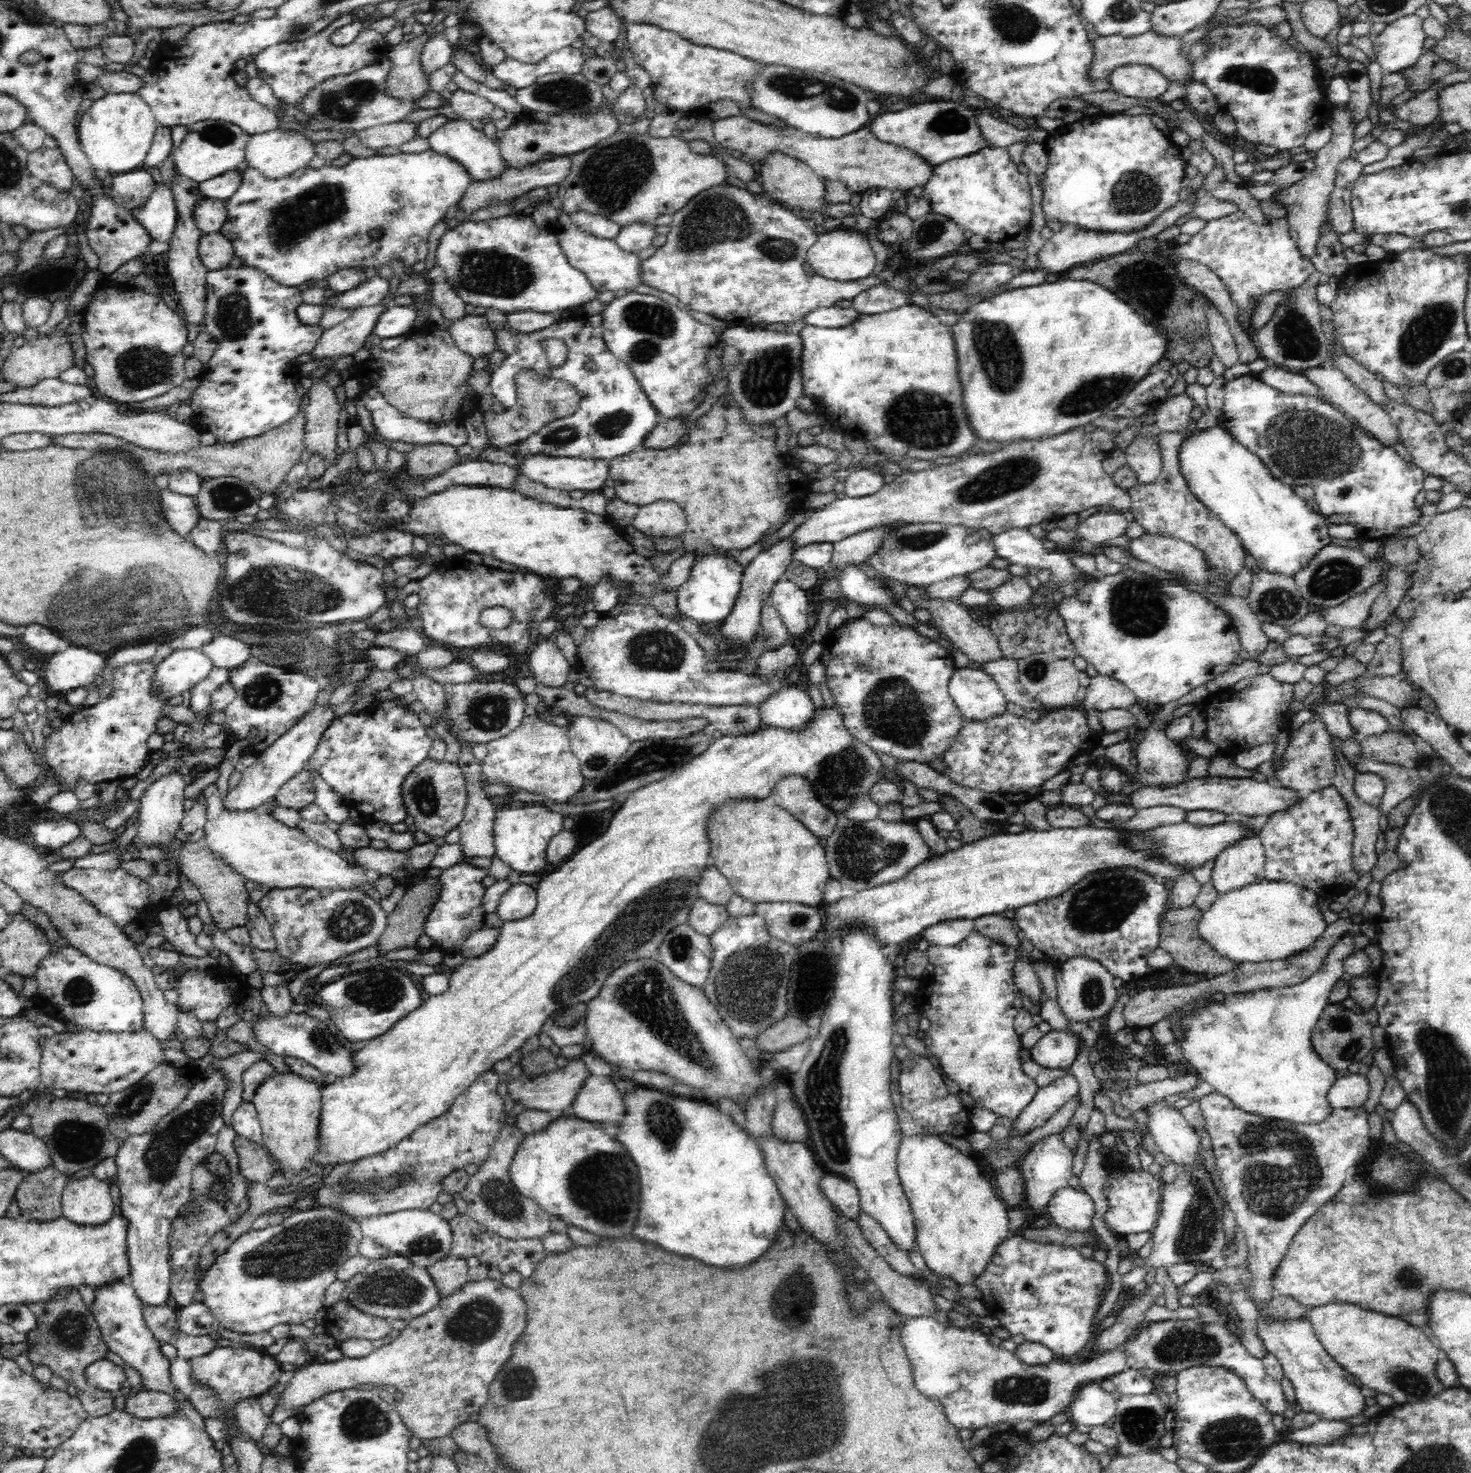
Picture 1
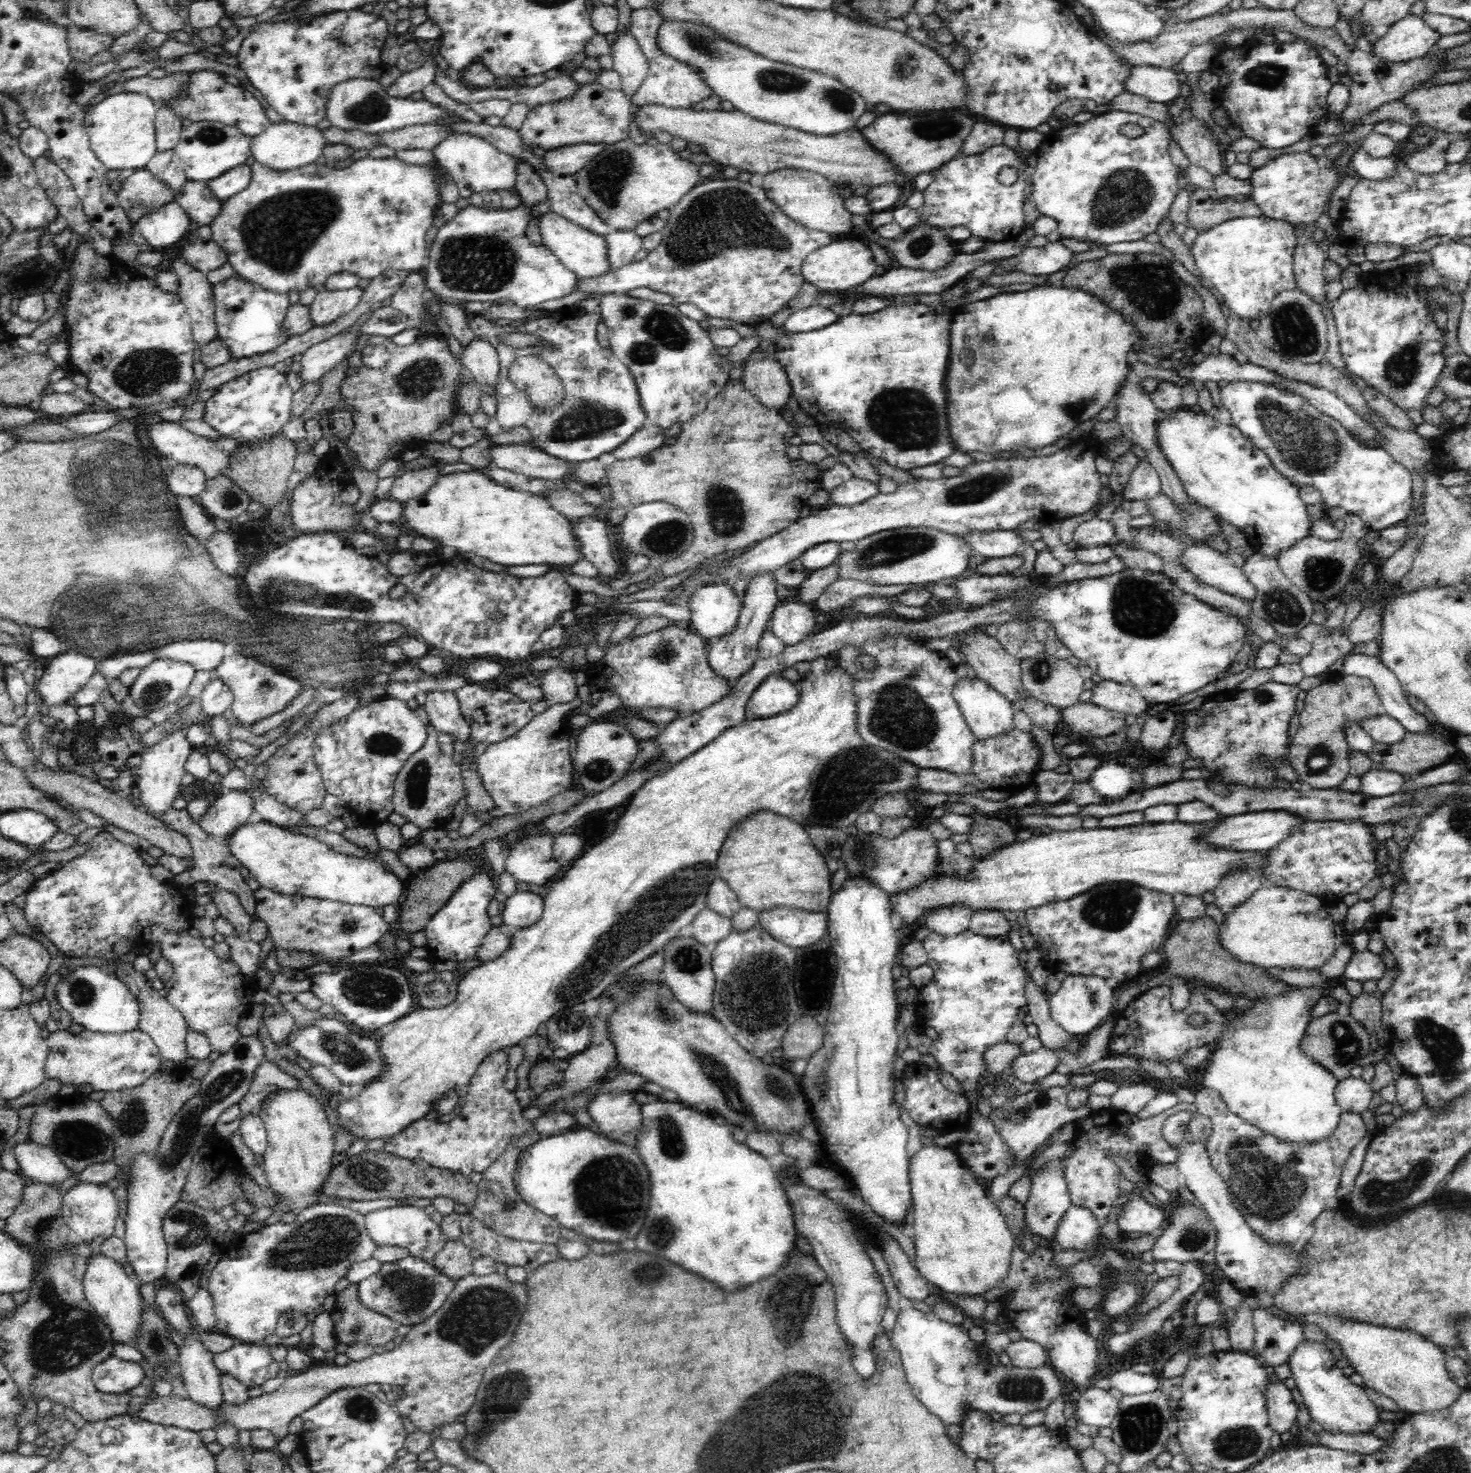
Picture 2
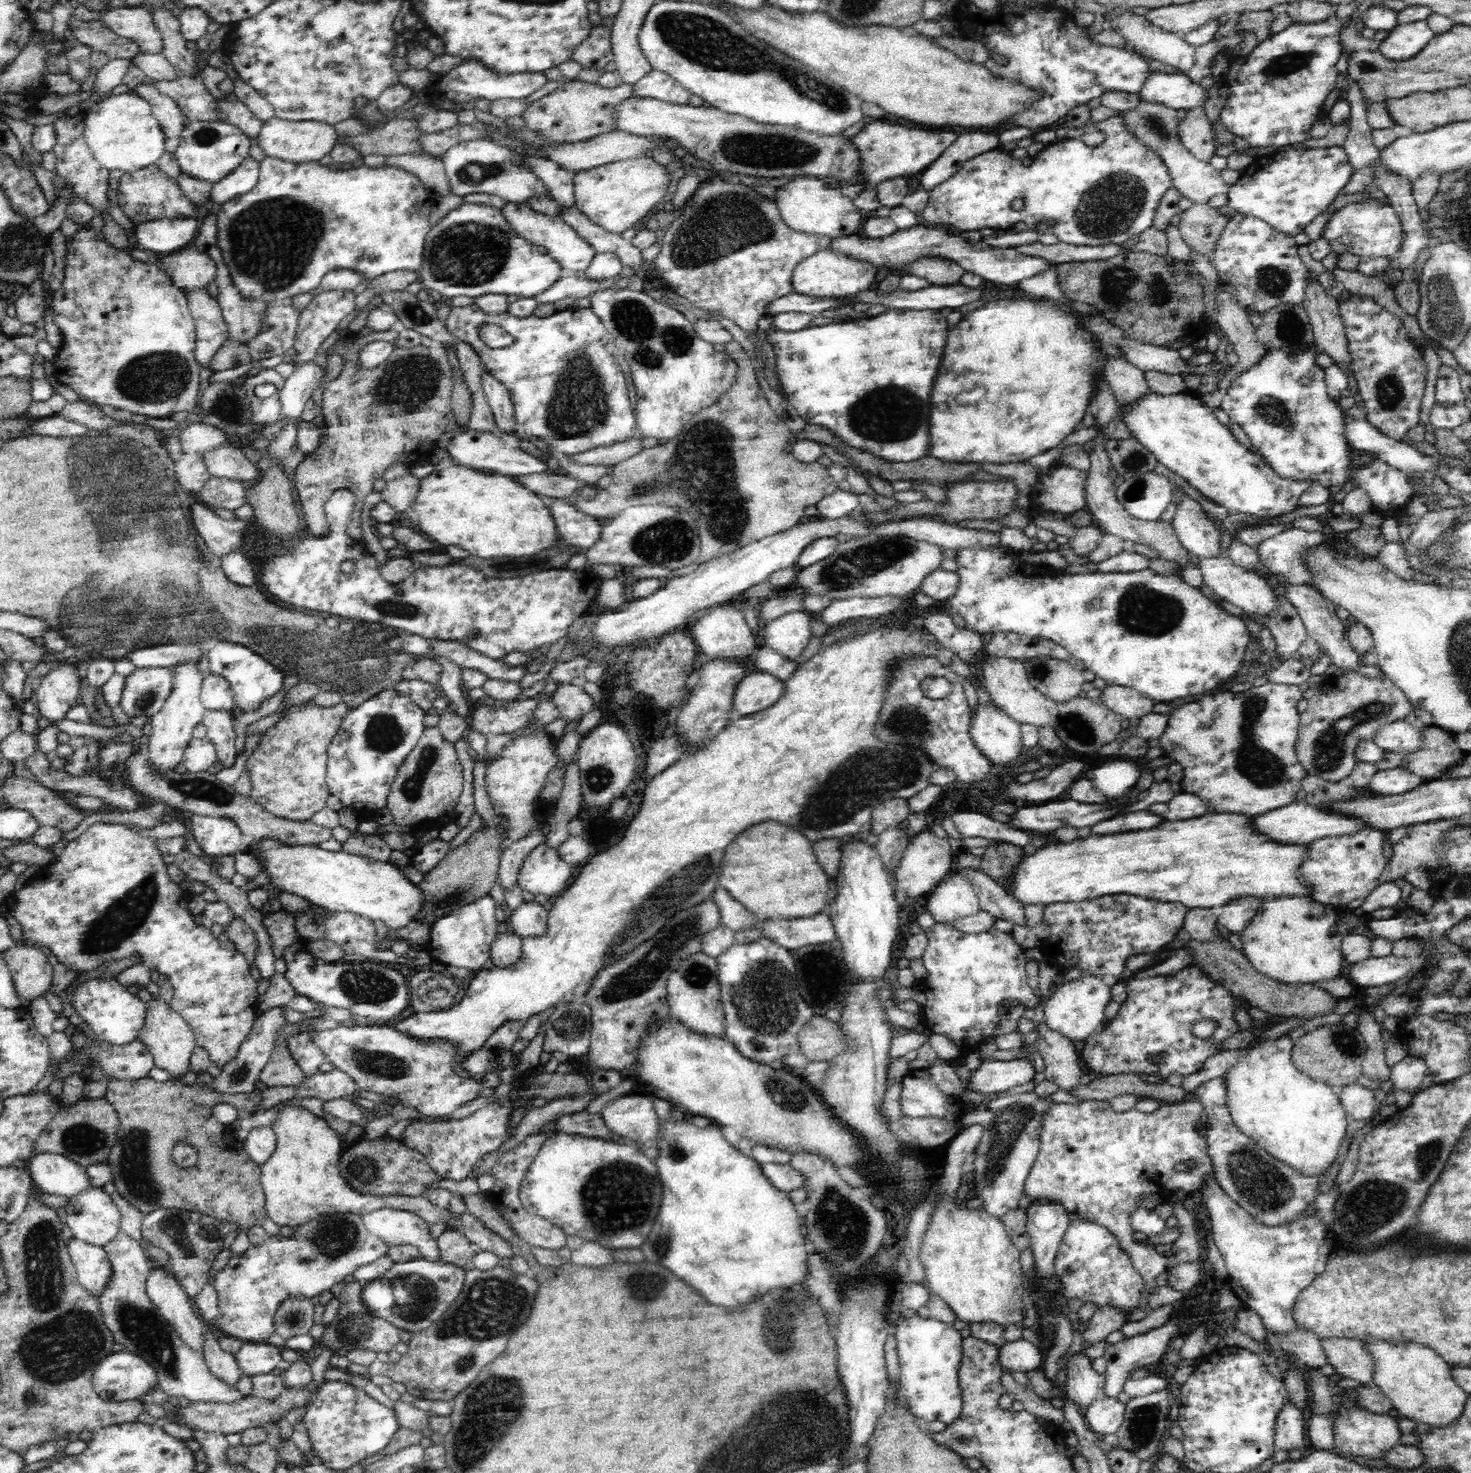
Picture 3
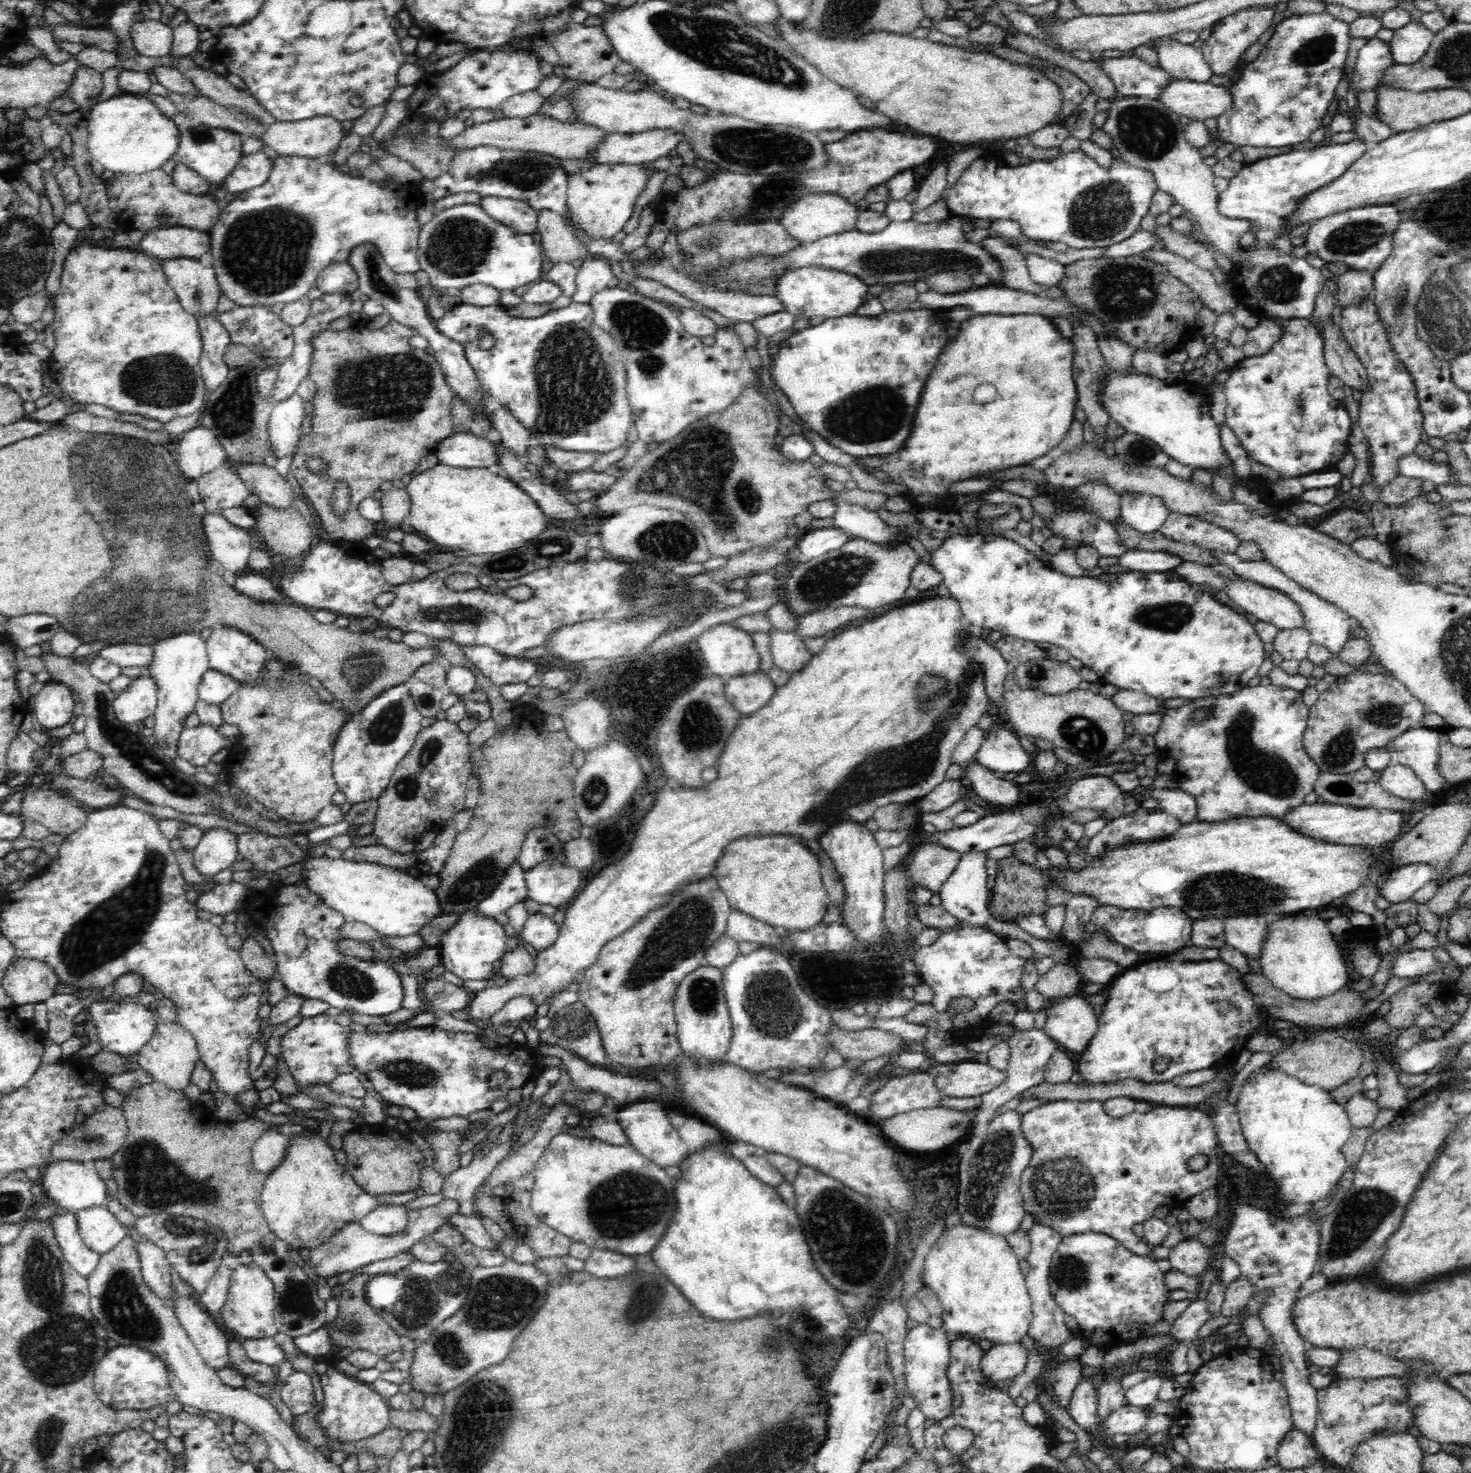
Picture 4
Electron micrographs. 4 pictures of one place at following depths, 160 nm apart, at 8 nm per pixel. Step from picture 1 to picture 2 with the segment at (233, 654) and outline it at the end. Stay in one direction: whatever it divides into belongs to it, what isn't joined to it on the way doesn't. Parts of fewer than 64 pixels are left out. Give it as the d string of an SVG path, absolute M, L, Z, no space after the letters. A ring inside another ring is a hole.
M182 639L175 640L154 650L156 660L172 659L189 663L194 671L213 672L229 653L229 647L219 640Z

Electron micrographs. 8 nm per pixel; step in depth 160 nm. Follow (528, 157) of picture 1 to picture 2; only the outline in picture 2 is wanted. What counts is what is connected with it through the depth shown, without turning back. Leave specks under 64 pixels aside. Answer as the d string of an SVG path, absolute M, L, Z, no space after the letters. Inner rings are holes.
M599 82L582 84L580 90L568 100L540 104L532 108L518 131L530 150L533 144L545 151L578 143L610 144L628 137L631 111L631 100L622 90L603 88ZM516 160L516 170L515 190L520 197L521 204L531 209L536 204L544 202L548 196L548 190L546 184L537 177L536 170L521 160Z

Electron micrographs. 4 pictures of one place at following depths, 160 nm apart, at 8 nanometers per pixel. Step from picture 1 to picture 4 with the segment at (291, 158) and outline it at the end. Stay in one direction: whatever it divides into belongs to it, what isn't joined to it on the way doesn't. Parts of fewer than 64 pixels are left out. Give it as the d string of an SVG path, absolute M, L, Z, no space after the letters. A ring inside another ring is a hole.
M330 116L299 122L279 122L266 128L263 141L282 157L318 158L335 151L345 136L342 124Z

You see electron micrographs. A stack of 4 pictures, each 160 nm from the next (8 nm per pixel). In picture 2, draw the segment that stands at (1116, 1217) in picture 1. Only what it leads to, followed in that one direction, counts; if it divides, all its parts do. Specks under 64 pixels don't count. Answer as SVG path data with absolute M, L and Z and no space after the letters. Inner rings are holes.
M1135 1192L1130 1193L1130 1200L1124 1206L1116 1223L1123 1232L1140 1232L1142 1235L1149 1235L1150 1232L1162 1227L1164 1222L1164 1212L1154 1208L1152 1204L1144 1202L1142 1197Z

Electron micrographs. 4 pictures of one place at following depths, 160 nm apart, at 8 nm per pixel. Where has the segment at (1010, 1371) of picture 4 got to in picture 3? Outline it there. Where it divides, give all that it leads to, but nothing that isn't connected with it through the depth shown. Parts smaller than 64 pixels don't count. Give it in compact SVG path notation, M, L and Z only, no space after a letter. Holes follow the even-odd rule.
M1022 1338L1004 1343L999 1348L997 1361L1004 1371L1030 1372L1043 1368L1040 1349Z

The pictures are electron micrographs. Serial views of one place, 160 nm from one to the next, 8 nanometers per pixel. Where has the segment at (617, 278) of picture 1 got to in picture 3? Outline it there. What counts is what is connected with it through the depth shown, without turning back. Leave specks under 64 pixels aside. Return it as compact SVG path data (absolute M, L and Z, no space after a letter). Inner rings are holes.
M511 202L506 203L501 209L506 222L513 227L515 233L521 235L522 238L529 240L537 247L544 249L547 254L554 257L559 265L564 269L565 273L582 274L588 265L592 262L596 252L586 242L577 230L572 226L568 226L559 216L546 216L534 211L528 203Z

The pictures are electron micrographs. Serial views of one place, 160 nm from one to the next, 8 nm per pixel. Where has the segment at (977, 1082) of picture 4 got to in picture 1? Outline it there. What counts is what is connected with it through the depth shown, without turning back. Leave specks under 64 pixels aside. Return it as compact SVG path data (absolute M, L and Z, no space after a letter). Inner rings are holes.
M1051 1030L1033 1046L1030 1056L1045 1069L1070 1069L1082 1046L1084 1040L1079 1035Z

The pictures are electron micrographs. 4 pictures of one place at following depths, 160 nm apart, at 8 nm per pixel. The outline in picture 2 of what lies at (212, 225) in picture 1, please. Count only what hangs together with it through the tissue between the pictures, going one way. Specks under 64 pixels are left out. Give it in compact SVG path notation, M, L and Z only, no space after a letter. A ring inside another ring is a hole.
M189 180L174 199L198 227L211 225L221 211L222 201L210 191L206 182Z

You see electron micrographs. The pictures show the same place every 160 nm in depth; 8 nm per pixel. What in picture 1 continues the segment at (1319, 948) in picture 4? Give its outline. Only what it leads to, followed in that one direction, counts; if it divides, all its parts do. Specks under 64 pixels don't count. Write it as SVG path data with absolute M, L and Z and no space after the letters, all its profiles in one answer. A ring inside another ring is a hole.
M1264 878L1248 886L1218 894L1214 903L1202 911L1202 918L1198 920L1198 932L1218 953L1237 963L1282 960L1292 954L1304 952L1306 948L1314 946L1314 942L1322 936L1327 924L1318 905L1318 898L1316 891L1308 890L1304 886L1290 881L1272 881Z

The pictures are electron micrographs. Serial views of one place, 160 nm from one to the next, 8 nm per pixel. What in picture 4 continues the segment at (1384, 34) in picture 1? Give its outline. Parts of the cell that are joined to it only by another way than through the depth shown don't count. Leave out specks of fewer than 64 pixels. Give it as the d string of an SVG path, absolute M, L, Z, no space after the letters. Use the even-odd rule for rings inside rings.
M1410 21L1394 31L1391 55L1396 65L1410 65L1419 62L1431 46L1434 33L1420 21Z

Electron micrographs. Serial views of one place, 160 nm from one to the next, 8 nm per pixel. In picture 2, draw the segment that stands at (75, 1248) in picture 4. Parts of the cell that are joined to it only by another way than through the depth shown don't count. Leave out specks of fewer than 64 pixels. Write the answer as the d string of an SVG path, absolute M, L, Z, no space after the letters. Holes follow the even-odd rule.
M90 1254L88 1267L82 1278L87 1301L94 1307L102 1321L110 1327L110 1336L115 1344L136 1346L137 1332L141 1328L141 1308L143 1299L140 1296L138 1282L128 1277L126 1270L112 1258L102 1254Z

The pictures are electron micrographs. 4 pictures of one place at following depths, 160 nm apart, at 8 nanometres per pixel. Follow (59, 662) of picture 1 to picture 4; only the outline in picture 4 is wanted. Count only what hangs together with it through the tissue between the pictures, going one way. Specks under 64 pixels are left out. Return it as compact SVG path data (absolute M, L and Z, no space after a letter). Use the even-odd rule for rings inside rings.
M50 680L44 683L40 692L31 698L30 709L37 727L51 731L73 721L75 698L73 691L65 683Z

